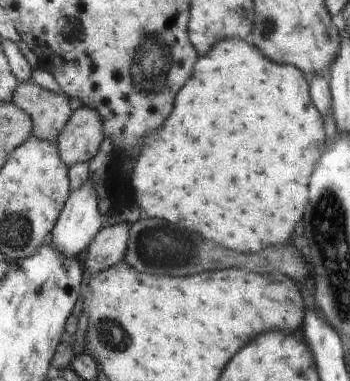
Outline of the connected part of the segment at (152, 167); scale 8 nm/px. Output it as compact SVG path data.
M226 38L216 42L214 48L210 53L200 56L199 61L196 62L196 65L193 67L193 74L190 79L182 86L182 89L178 90L178 93L175 95L175 102L173 105L172 113L166 118L163 126L154 133L151 133L144 141L143 146L140 150L140 155L137 157L135 164L133 165L132 173L132 185L135 187L136 192L136 201L140 204L140 209L144 211L145 215L149 218L160 218L168 223L176 224L178 227L187 229L188 231L196 232L197 234L204 235L220 245L226 245L226 247L232 247L232 251L244 251L246 254L250 254L250 251L254 253L260 253L270 248L270 245L282 245L284 241L288 241L288 237L292 235L296 223L302 219L304 215L306 206L309 202L309 181L312 173L317 168L319 163L318 159L322 158L323 151L325 150L324 141L326 135L324 135L324 123L322 123L322 115L320 111L314 104L314 100L311 98L310 92L310 80L305 77L303 71L298 69L296 66L288 66L286 64L276 63L274 60L268 59L267 56L260 51L260 48L257 48L251 41L241 40L240 38Z

